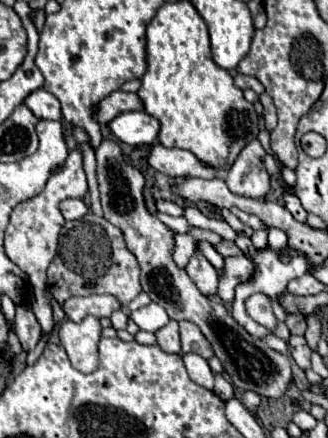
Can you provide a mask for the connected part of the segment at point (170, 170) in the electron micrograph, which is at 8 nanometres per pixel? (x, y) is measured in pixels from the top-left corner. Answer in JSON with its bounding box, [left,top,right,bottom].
[147,143,217,179]

